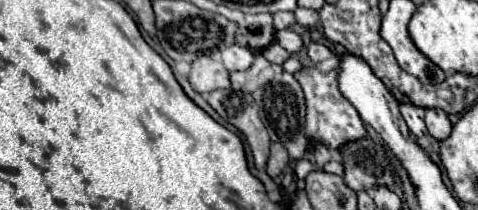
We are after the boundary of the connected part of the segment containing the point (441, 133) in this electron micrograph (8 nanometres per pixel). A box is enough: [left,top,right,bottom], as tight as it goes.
[426,109,452,141]

